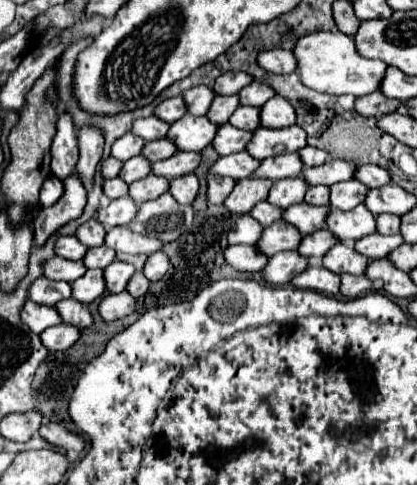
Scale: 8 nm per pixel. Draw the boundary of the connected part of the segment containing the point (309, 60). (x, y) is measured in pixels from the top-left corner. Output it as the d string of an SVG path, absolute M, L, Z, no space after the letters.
M315 31L311 35L299 37L293 47L293 55L297 59L297 73L303 85L329 95L351 93L361 97L373 93L379 89L379 77L383 77L383 69L387 69L383 61L359 57L359 53L355 53L353 39L339 31Z

